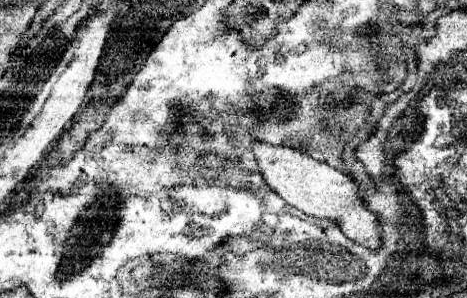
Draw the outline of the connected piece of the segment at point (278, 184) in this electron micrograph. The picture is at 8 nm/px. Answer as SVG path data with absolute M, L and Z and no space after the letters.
M253 141L251 151L255 153L255 159L259 163L259 175L265 181L265 185L269 185L289 205L297 207L307 215L335 221L341 227L341 231L359 245L365 245L371 249L377 249L381 245L375 215L365 207L357 191L357 185L343 171L327 163L321 163L311 155L287 145Z

